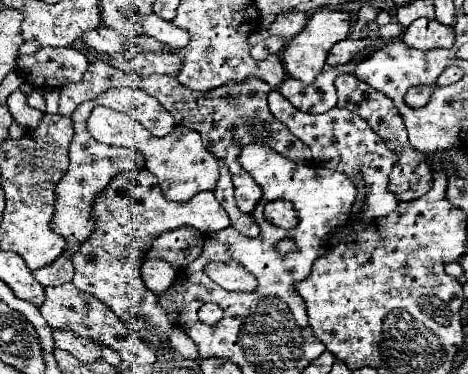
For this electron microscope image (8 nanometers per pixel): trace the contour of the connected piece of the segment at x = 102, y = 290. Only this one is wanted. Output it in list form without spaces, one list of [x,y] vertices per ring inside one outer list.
[[[146,168],[118,172],[94,200],[90,214],[94,220],[94,232],[72,256],[76,270],[72,280],[74,286],[102,300],[120,320],[124,320],[132,332],[148,340],[154,348],[164,348],[164,340],[168,338],[172,324],[166,318],[166,310],[158,304],[156,294],[144,286],[140,276],[140,260],[162,232],[180,226],[192,226],[202,234],[212,234],[230,226],[228,214],[212,190],[196,194],[184,204],[166,200],[158,178]]]

